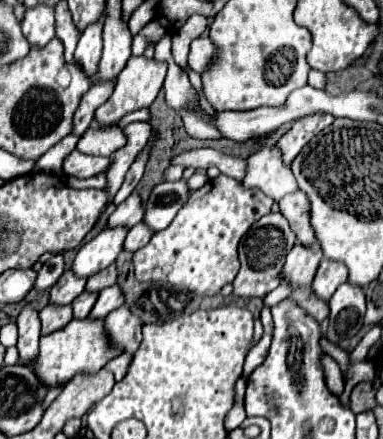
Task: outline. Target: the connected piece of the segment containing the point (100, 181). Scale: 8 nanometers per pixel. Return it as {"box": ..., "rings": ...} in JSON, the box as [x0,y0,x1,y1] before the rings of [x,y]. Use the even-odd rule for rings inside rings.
{"box":[67,173,107,189],"rings":[[[99,173],[88,179],[67,178],[67,185],[75,189],[96,188],[103,189],[107,185],[106,174]]]}

